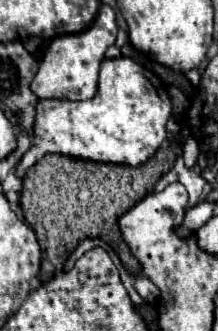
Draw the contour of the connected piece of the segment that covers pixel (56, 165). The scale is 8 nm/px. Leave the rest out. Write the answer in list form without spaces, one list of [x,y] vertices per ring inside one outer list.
[[[166,146],[166,148],[160,148],[146,164],[142,164],[138,168],[124,166],[124,164],[102,164],[102,162],[90,162],[90,160],[74,160],[74,158],[66,158],[66,156],[58,156],[58,154],[46,154],[42,160],[38,160],[26,172],[26,176],[22,178],[20,210],[22,210],[22,216],[24,216],[26,224],[36,232],[40,248],[44,252],[44,256],[42,256],[42,270],[40,270],[42,282],[50,280],[50,264],[54,264],[54,268],[60,270],[62,264],[66,262],[66,258],[70,256],[70,252],[84,238],[100,238],[100,240],[104,240],[120,256],[120,260],[122,260],[124,268],[128,270],[128,274],[130,276],[140,276],[142,274],[142,266],[132,256],[132,252],[126,246],[126,242],[122,240],[116,222],[118,222],[118,218],[122,214],[126,214],[130,208],[134,208],[148,192],[154,190],[156,182],[172,168],[176,156],[180,156],[180,148]]]

